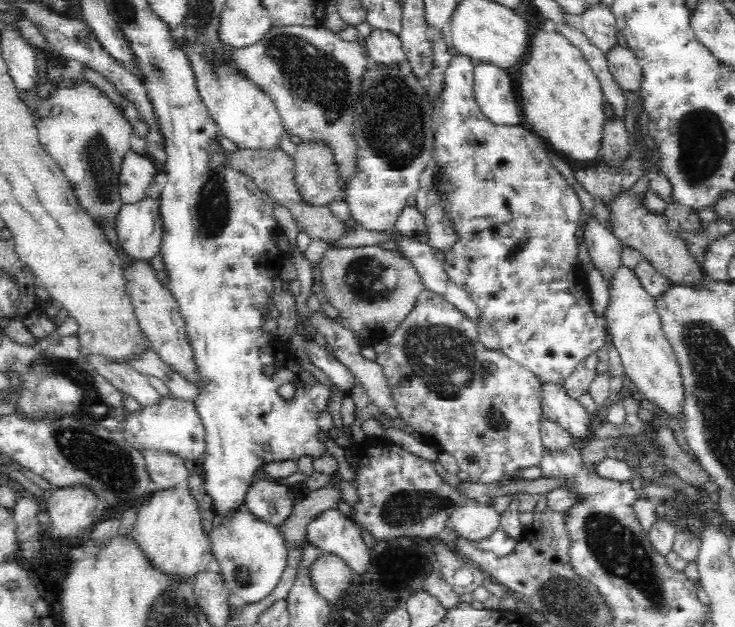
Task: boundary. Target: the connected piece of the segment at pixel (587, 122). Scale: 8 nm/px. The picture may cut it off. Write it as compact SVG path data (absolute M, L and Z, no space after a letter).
M529 28L529 32L528 44L525 48L526 56L518 68L518 82L515 83L518 100L522 100L521 114L524 125L563 158L584 163L596 160L599 157L600 130L602 130L602 122L606 119L603 105L605 98L598 77L593 73L588 61L584 60L582 51L570 43L569 38L560 31Z

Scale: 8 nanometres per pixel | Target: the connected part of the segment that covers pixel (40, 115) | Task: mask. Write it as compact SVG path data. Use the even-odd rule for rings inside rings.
M82 79L71 84L64 83L64 86L56 87L47 99L40 100L35 119L40 146L50 160L62 170L80 206L87 210L96 222L102 217L114 220L118 208L123 204L118 195L120 162L122 156L130 150L130 134L133 132L123 110L104 95L104 92L86 79Z

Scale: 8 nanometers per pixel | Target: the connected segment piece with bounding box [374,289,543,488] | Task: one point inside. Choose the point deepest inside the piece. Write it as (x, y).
(478, 405)

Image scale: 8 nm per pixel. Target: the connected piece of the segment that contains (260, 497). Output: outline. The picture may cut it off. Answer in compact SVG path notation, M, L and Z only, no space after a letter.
M267 475L255 479L245 494L246 506L260 519L282 525L293 512L294 492L292 485Z

